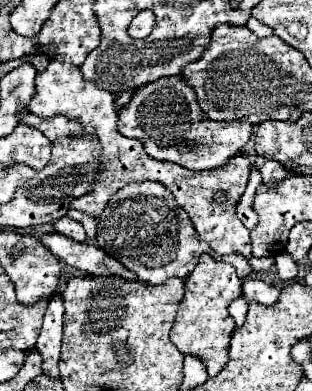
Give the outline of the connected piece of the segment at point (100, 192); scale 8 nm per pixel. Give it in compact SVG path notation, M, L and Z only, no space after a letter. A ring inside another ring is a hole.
M50 59L48 67L36 75L36 93L32 95L32 99L28 103L28 109L32 113L40 115L40 117L52 117L52 115L62 113L62 115L78 119L84 125L84 135L96 135L102 143L102 149L104 149L104 157L100 157L100 159L102 159L102 165L106 165L106 169L100 171L100 177L96 179L96 185L94 185L92 193L86 193L84 197L78 197L76 201L70 203L70 207L78 209L78 211L82 211L90 217L98 217L104 211L110 197L114 193L118 193L122 187L126 187L128 183L158 181L174 193L176 203L190 215L190 221L192 221L196 233L218 255L240 253L248 259L254 273L268 271L274 265L274 259L272 257L252 259L252 255L250 255L250 233L242 225L242 221L236 217L236 211L234 211L234 207L236 207L236 203L238 203L238 199L244 193L246 183L248 183L248 175L250 175L250 169L252 169L250 155L240 151L226 165L222 165L218 169L210 169L210 171L190 171L190 169L184 169L182 165L176 165L176 163L156 161L156 159L146 155L140 141L128 139L128 137L118 133L118 129L116 129L118 111L114 107L112 97L114 97L112 93L98 89L90 81L84 81L80 69L76 65L70 65L70 63ZM218 189L226 189L226 193L228 193L228 203L226 205L216 205L212 201L212 195Z

